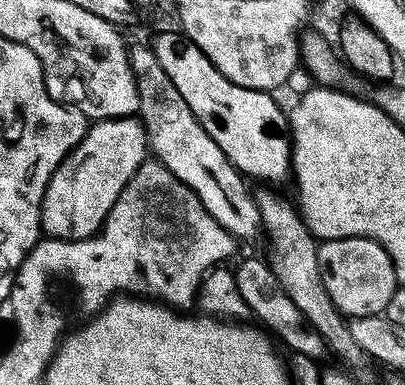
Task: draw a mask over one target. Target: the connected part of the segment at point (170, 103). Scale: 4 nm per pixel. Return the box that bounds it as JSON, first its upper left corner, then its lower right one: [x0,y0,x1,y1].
[128,46,261,241]

